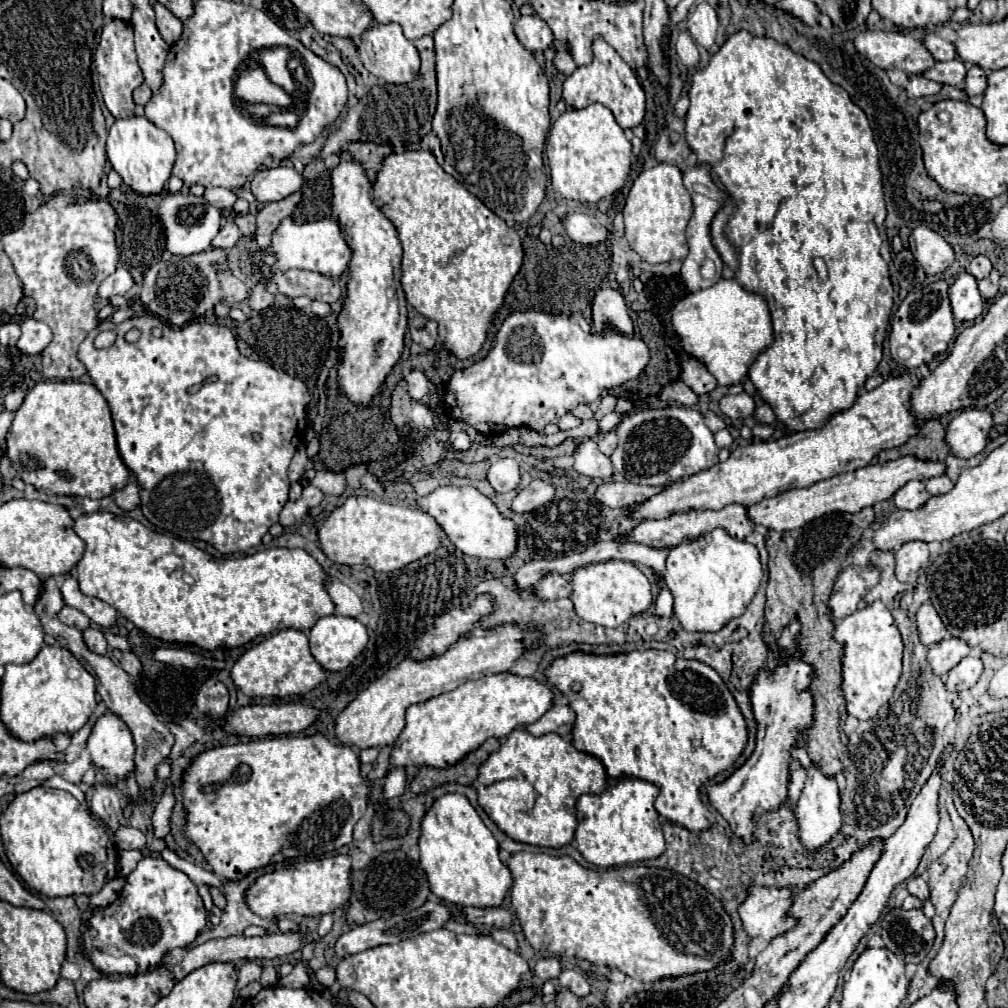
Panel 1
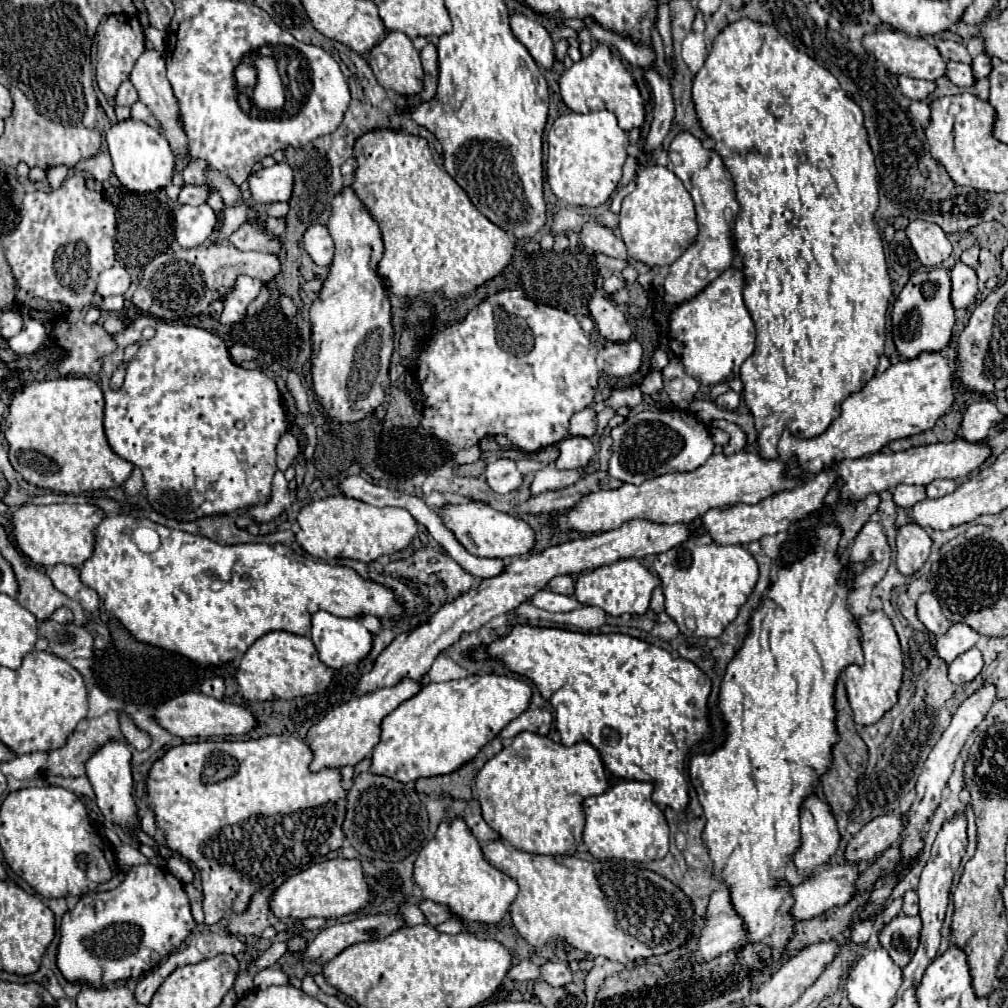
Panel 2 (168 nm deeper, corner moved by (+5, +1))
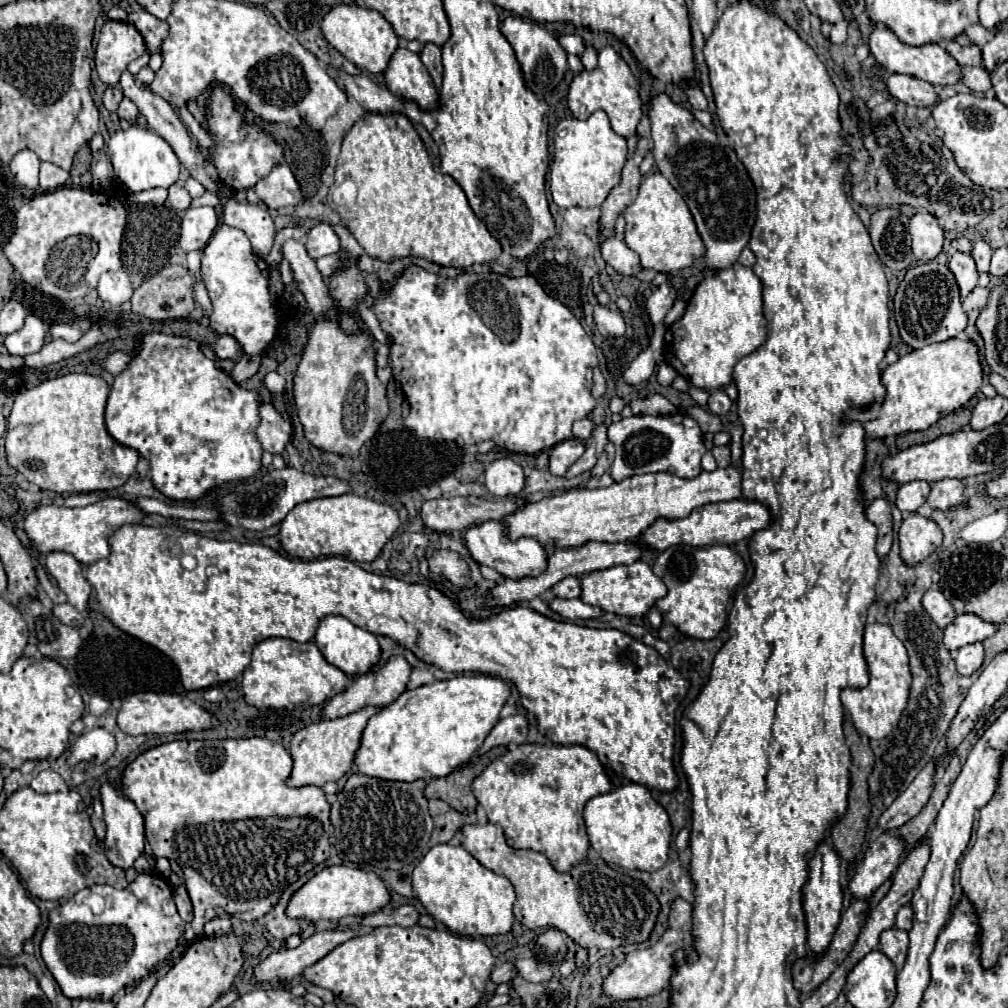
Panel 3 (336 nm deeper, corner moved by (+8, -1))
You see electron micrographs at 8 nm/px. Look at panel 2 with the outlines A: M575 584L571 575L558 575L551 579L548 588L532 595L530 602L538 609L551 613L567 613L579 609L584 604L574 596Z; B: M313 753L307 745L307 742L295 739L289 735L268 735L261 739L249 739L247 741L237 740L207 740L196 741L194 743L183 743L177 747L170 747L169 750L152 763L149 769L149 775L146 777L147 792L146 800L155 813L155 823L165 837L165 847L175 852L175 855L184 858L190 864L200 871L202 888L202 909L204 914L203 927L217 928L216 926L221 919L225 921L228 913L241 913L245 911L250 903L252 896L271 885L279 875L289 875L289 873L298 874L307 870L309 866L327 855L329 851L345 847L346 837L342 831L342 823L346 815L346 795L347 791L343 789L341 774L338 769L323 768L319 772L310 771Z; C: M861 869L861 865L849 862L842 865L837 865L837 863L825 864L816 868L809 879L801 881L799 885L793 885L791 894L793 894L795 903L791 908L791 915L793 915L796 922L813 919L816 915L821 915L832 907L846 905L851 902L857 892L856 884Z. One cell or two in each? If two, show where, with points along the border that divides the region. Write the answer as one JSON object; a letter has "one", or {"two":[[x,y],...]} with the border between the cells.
{"A":{"two":[[548,588],[554,592],[573,596]]},"B":"one","C":"one"}

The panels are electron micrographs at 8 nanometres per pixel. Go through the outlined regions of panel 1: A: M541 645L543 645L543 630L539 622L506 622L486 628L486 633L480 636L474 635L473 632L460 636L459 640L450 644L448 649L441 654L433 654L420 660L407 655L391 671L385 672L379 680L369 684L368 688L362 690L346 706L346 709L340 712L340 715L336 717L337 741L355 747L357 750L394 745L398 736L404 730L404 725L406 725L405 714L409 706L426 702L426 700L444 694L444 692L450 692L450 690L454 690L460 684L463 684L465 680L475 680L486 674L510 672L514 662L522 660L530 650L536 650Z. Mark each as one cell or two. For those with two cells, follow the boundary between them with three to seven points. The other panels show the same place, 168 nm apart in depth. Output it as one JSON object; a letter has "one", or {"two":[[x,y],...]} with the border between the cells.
{"A":"one"}

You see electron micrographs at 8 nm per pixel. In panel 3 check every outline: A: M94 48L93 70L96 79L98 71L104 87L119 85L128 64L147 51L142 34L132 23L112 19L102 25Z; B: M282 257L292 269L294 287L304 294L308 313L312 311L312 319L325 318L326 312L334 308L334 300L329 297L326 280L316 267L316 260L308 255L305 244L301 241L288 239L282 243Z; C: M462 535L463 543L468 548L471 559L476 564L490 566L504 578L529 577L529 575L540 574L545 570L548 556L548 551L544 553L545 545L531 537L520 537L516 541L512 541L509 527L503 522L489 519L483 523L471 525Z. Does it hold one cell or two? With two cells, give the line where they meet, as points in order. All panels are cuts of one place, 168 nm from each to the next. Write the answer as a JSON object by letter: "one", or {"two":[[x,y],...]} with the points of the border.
{"A":"one","B":"one","C":"one"}

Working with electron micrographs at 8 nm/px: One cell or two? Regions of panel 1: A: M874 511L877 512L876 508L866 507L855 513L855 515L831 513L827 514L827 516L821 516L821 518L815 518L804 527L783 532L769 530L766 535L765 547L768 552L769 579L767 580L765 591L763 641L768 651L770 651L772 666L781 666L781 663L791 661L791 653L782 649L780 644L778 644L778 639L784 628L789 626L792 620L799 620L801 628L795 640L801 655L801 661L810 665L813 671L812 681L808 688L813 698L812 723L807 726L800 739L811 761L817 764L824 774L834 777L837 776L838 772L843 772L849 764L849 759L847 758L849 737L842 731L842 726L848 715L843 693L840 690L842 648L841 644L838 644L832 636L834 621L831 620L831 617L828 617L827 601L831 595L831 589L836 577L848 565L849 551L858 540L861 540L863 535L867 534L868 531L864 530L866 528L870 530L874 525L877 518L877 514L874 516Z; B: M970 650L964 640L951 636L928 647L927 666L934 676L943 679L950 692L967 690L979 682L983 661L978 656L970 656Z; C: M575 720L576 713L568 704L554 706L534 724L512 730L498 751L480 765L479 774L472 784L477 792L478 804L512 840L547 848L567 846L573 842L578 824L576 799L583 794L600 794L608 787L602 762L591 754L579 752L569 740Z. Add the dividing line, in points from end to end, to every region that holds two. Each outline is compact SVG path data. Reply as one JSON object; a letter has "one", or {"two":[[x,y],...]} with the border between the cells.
{"A":"one","B":{"two":[[969,655],[963,657],[942,678]]},"C":{"two":[[524,729],[527,729],[534,735],[555,732],[568,739]]}}

